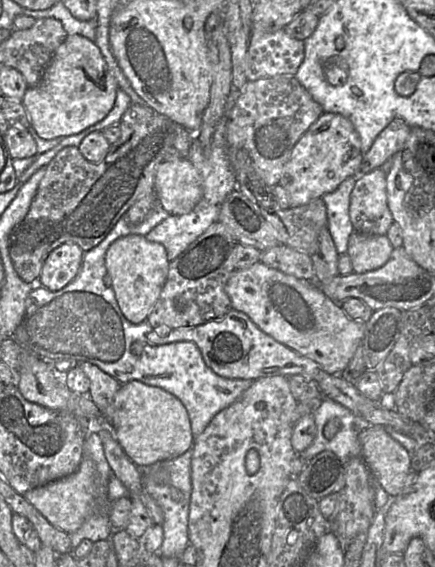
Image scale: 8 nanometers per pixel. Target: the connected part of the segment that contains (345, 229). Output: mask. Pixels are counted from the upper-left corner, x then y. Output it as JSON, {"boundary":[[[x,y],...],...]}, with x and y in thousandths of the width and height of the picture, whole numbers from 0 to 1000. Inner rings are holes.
{"boundary":[[[821,312],[793,316],[770,337],[738,347],[749,363],[752,404],[779,450],[798,448],[802,418],[814,409],[802,383],[802,363]]]}

